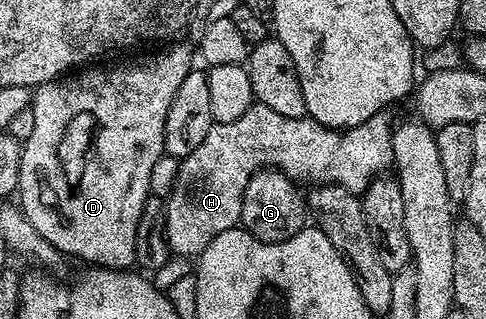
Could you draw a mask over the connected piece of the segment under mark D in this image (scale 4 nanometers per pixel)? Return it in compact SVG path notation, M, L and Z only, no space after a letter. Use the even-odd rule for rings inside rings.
M173 46L170 50L161 50L158 54L149 54L146 58L137 58L134 62L121 62L118 66L97 66L81 68L68 76L62 76L52 82L45 82L36 87L31 94L31 113L33 127L29 135L24 138L21 147L21 163L17 177L17 190L21 199L21 210L31 220L35 232L43 236L62 256L69 254L73 258L82 258L85 264L96 264L106 270L127 270L136 263L135 232L139 224L139 216L143 216L145 202L150 198L149 185L151 184L151 168L165 154L165 125L167 112L171 112L171 100L175 100L175 92L179 92L179 84L187 80L189 71L195 62L195 54L185 46Z

